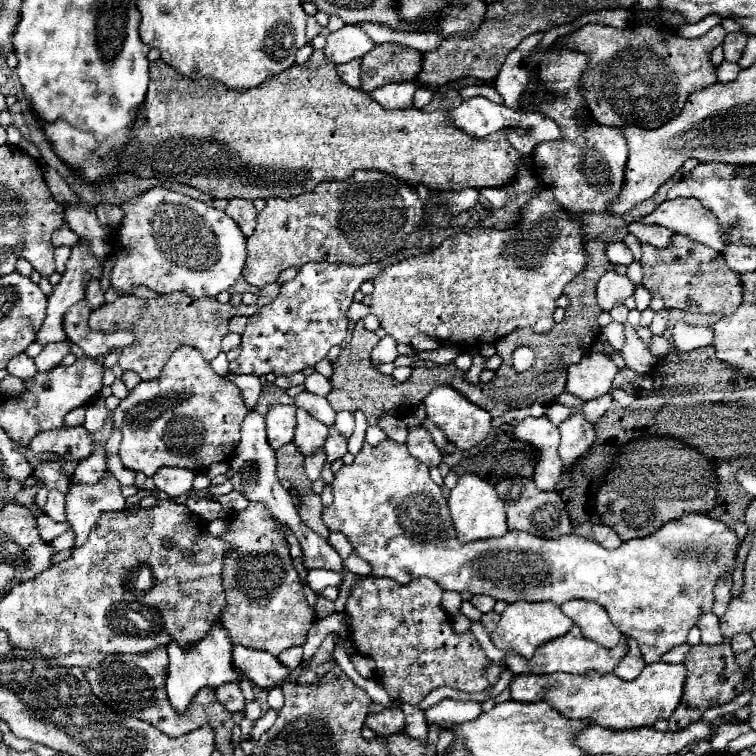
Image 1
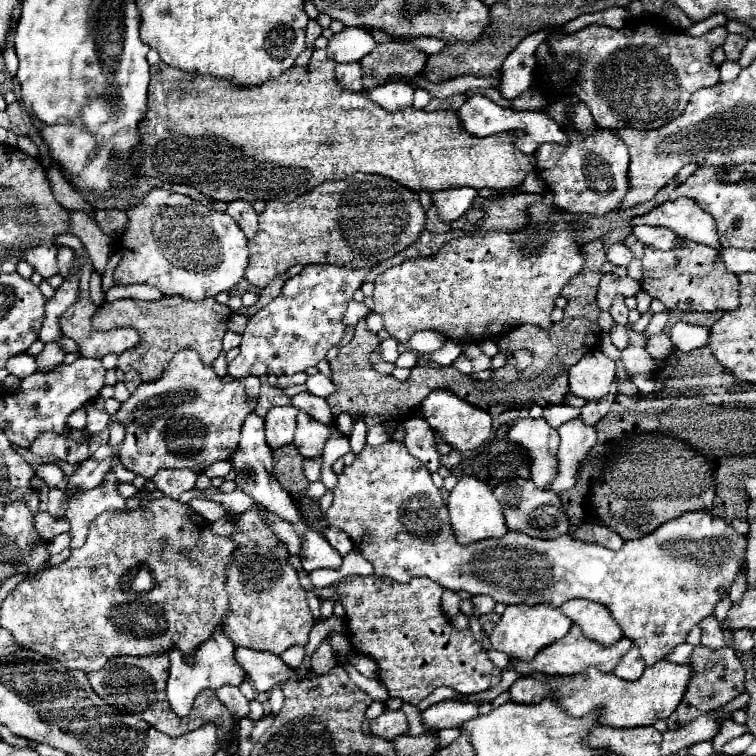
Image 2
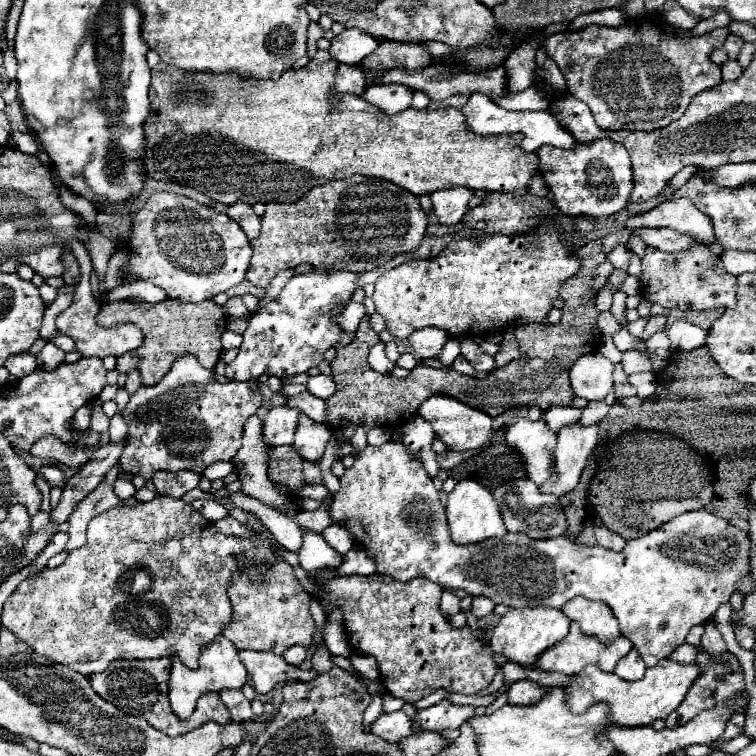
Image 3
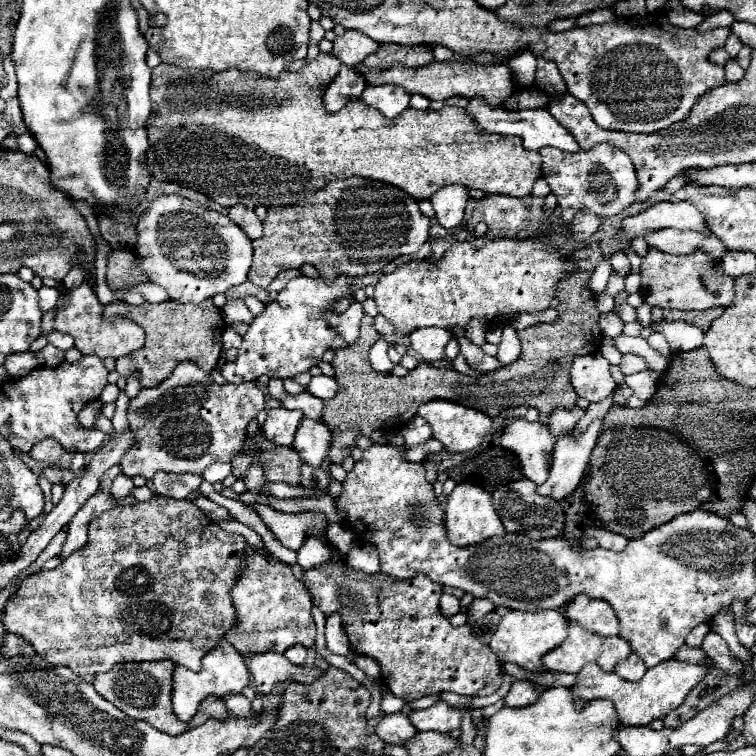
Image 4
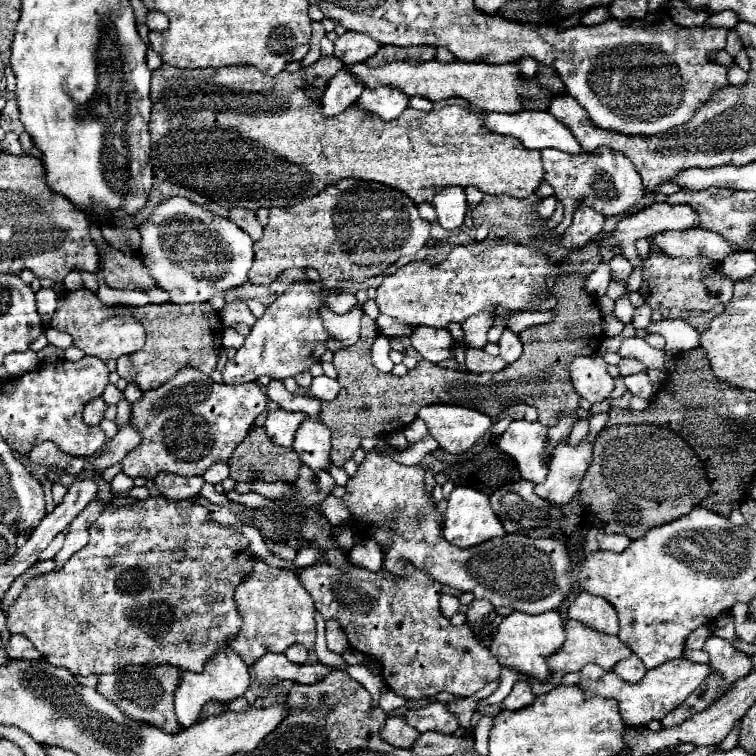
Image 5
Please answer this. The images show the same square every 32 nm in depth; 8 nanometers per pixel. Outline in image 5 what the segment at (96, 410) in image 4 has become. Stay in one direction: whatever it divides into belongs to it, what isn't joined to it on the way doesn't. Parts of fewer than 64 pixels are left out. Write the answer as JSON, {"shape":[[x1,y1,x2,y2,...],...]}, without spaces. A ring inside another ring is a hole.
{"shape":[[102,398,92,400,92,402,86,406,86,410,84,410,84,416,82,416,84,422,86,422,88,426,98,426,98,424,102,422,102,418,104,418,106,408,108,408,108,404,106,404]]}

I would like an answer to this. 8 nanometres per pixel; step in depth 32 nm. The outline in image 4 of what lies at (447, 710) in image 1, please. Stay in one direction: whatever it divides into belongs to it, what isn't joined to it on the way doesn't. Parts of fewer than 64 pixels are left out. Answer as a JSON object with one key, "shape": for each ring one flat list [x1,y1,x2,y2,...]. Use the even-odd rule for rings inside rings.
{"shape":[[438,700,436,704,432,704,432,706,426,708,426,710,410,712,408,718,410,718,410,724,412,724,414,728,418,728,418,732,436,730,436,732,448,734,448,732,460,728,460,718,462,718,462,714,464,714,464,710,456,710,456,708,448,706,446,702]]}

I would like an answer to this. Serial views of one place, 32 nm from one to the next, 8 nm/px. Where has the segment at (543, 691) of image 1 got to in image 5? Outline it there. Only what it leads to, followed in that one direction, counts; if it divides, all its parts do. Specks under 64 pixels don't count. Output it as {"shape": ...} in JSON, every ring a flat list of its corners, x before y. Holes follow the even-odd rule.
{"shape":[[676,658,654,670,648,670,640,682,630,684,618,678,614,672,602,670,596,664,588,664,580,672,580,686,584,688,586,694,590,692,596,696,608,696,618,700,620,714,624,722,628,722,628,726,640,726,640,724,644,726,650,720,662,720,670,710,680,706,710,674,712,674,710,664,698,664,688,658],[522,680,514,684,510,696,504,698,504,702,500,704,500,710,520,710,524,706,530,706,532,702,534,702,534,694,532,694,530,682]]}

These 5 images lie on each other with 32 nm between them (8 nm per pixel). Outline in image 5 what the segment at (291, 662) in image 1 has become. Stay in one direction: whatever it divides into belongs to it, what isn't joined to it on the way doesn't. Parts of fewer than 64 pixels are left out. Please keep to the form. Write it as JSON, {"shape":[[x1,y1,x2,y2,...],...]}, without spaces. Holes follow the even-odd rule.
{"shape":[[302,644,290,646,284,654,286,654,286,658,288,658,290,662,294,662,294,664,304,664,304,662,308,660,308,650,306,650]]}

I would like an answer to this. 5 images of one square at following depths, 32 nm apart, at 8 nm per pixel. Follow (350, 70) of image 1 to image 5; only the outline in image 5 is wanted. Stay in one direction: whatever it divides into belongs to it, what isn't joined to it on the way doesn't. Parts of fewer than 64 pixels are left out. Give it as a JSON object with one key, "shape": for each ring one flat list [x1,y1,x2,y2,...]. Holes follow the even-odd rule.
{"shape":[[340,70,330,82,322,96,322,114,324,118,334,118,352,106,362,94,362,84,356,84,356,78,348,70]]}

